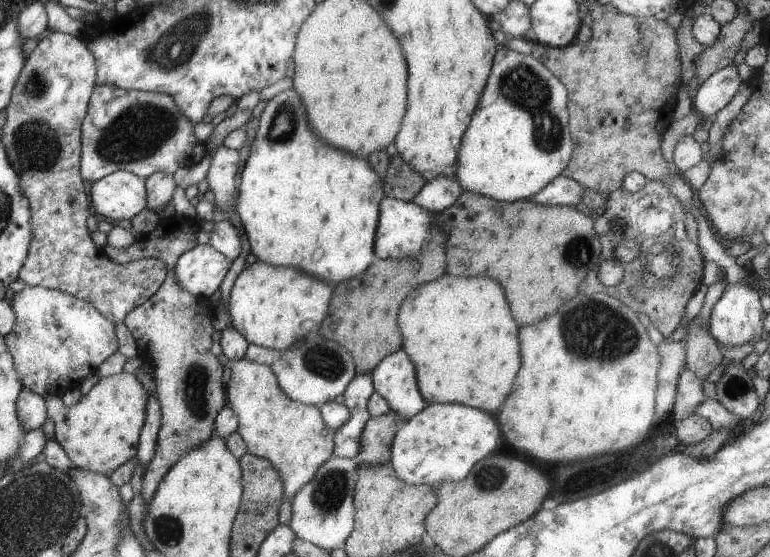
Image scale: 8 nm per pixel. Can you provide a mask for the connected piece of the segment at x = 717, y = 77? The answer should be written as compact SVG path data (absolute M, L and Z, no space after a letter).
M729 65L714 72L694 93L694 111L700 116L715 118L734 98L742 83L736 66Z

